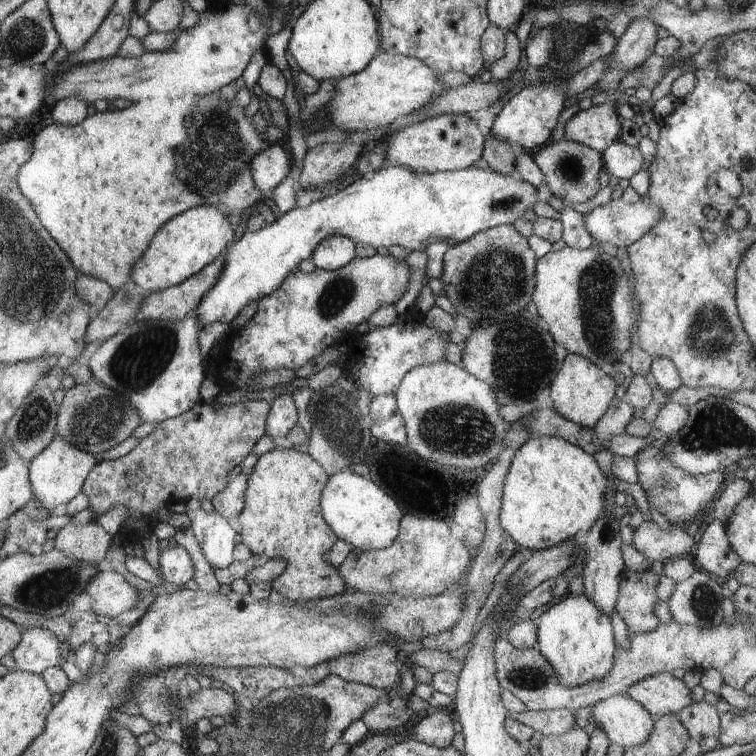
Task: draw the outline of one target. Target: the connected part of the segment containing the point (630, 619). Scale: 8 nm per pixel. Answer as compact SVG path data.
M625 569L615 608L630 633L654 632L660 626L654 614L654 606L659 599L656 595L658 581L659 576L650 569L640 573Z

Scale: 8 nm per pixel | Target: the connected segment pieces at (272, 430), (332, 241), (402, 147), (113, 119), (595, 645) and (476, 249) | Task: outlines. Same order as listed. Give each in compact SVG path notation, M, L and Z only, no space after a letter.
M283 394L271 403L271 412L268 417L267 433L270 438L286 438L292 426L298 424L298 411L290 394Z
M345 236L324 238L312 253L311 260L317 269L338 270L354 258L354 241Z
M442 114L404 126L386 138L386 158L392 166L404 166L416 172L454 172L472 166L481 158L486 136L468 114Z
M215 91L204 96L190 95L184 96L184 98L164 98L164 100L144 98L142 102L130 104L126 110L96 111L95 114L88 115L86 120L73 127L52 124L41 130L34 139L35 153L18 171L19 189L31 202L42 226L48 230L60 246L64 246L64 250L68 250L67 257L72 258L72 262L76 262L76 266L80 266L80 273L107 282L108 286L115 289L122 288L128 282L132 282L132 266L147 252L152 239L159 232L158 228L160 226L163 228L177 214L204 205L218 206L242 213L246 208L251 208L263 199L261 190L258 190L252 178L251 161L260 150L269 146L270 143L265 140L268 133L260 133L254 126L252 118L240 116L242 112L244 112L244 107L240 106L235 99L228 102L220 96L219 91Z
M569 594L558 604L550 606L542 616L537 618L537 644L540 654L555 667L556 676L564 686L576 688L588 682L594 682L608 676L615 665L616 644L612 622L596 603L584 596Z
M504 224L484 230L460 244L453 244L443 257L442 290L452 301L456 314L478 324L490 316L514 316L528 302L532 302L536 256L528 240L514 230L514 225Z

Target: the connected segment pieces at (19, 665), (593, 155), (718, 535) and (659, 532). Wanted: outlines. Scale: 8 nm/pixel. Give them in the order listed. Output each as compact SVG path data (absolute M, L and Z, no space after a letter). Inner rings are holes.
M30 628L24 630L23 641L11 652L15 668L41 675L50 667L60 667L71 682L84 678L85 672L77 666L57 636L48 629Z
M563 139L560 142L551 140L547 145L541 146L533 152L532 156L540 166L551 193L562 198L564 205L584 204L600 192L598 174L602 170L603 159L603 154L600 151L579 142Z
M712 520L696 548L696 562L708 574L724 578L733 575L742 564L728 538L727 528L720 520Z
M644 521L634 529L632 545L650 560L664 563L671 558L688 554L694 546L692 531L672 525L670 530L664 530L654 521Z

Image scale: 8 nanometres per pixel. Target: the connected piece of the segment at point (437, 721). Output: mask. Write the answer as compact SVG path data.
M442 708L440 712L426 715L414 728L412 735L418 742L429 744L430 746L446 748L453 744L455 735L450 709Z

